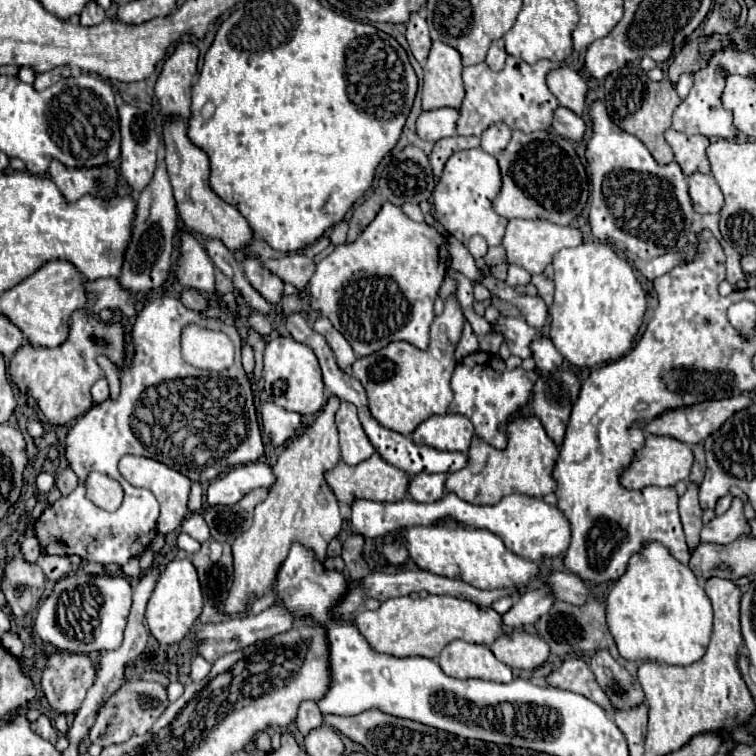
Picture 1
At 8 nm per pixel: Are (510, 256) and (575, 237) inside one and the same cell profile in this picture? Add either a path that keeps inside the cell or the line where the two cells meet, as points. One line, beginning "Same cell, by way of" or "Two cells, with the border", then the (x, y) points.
Same cell, by way of (543, 247)

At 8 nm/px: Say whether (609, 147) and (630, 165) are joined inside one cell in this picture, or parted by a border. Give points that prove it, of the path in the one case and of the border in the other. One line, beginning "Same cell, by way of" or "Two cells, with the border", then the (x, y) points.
Same cell, by way of (626, 158)

